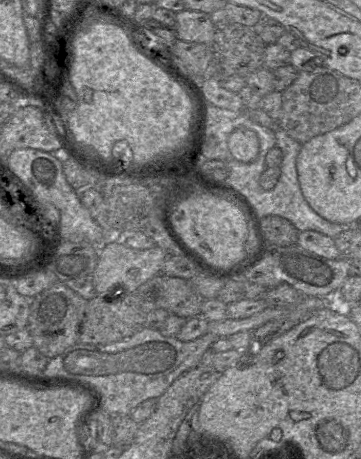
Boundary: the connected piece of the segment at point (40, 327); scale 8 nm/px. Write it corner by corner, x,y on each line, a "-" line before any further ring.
58,281
42,291
30,301
30,314
26,329
30,333
33,346
48,359
62,354
66,349
79,342
79,331
84,319
87,300

